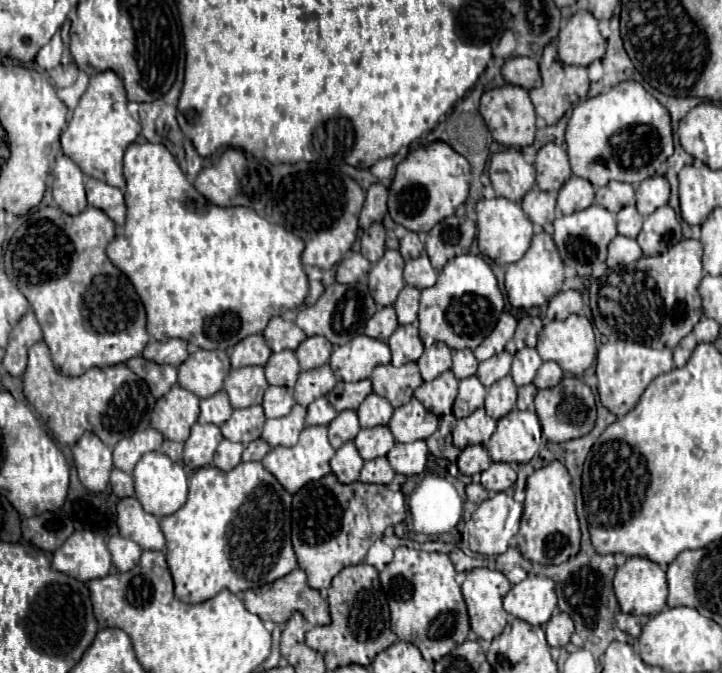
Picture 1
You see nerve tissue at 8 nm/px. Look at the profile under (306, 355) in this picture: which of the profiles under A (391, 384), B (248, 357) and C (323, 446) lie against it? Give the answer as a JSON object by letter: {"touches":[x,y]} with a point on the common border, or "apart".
{"A":"apart","B":"apart","C":"apart"}

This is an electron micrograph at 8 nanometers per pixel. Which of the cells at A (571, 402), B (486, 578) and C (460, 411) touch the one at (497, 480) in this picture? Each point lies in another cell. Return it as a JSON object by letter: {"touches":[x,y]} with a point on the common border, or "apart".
{"A":"apart","B":"apart","C":"apart"}

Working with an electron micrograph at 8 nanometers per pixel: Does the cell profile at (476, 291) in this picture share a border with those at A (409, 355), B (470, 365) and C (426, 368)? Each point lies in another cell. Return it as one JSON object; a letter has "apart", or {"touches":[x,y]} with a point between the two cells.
{"A":{"touches":[419,335]},"B":{"touches":[462,349]},"C":{"touches":[441,342]}}

